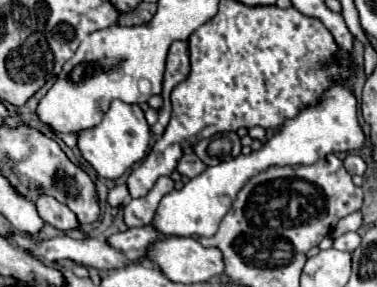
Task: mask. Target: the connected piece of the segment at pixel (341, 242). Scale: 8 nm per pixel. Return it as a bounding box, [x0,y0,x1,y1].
[334,233,360,251]

